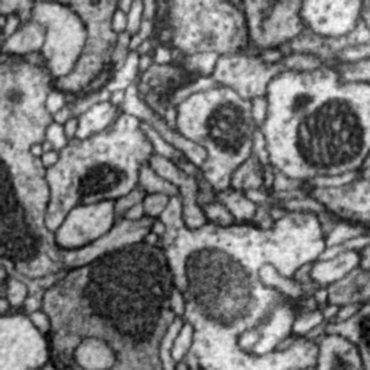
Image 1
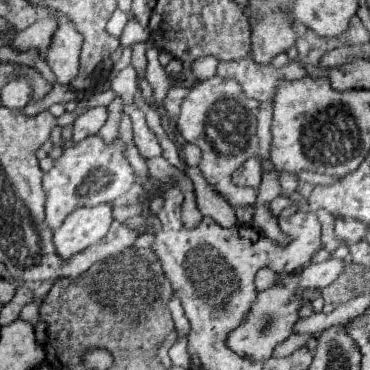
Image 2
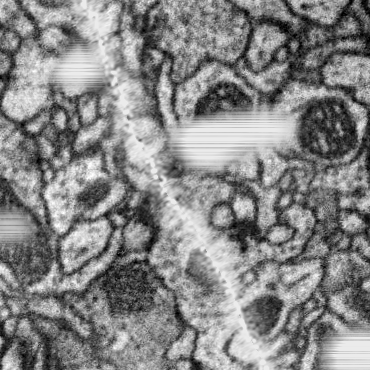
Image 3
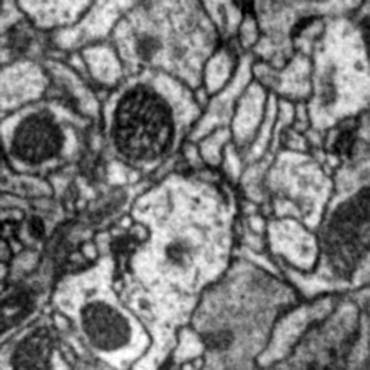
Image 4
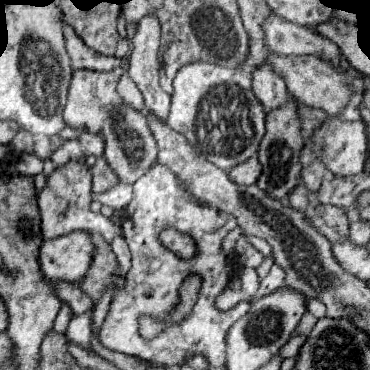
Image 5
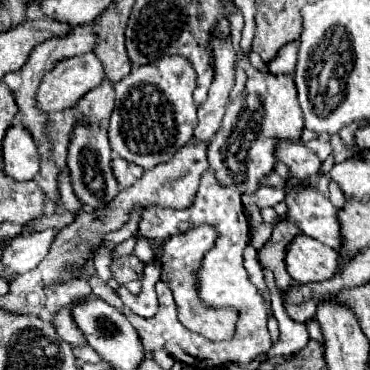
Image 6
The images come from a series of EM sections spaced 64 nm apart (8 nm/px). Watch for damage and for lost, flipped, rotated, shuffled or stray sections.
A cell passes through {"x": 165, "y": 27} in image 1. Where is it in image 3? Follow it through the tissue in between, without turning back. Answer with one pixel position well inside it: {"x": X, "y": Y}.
{"x": 194, "y": 21}

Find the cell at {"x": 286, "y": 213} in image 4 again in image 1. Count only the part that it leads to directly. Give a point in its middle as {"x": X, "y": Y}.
{"x": 107, "y": 166}

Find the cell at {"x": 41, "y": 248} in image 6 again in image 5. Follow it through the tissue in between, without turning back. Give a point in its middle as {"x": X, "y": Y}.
{"x": 357, "y": 260}

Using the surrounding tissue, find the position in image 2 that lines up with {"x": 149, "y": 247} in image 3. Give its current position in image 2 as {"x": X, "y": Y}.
{"x": 145, "y": 239}

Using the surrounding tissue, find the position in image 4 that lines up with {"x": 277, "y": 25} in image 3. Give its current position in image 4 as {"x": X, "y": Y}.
{"x": 88, "y": 33}

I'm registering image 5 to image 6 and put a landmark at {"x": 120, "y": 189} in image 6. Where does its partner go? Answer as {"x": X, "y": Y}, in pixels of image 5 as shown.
{"x": 249, "y": 189}

